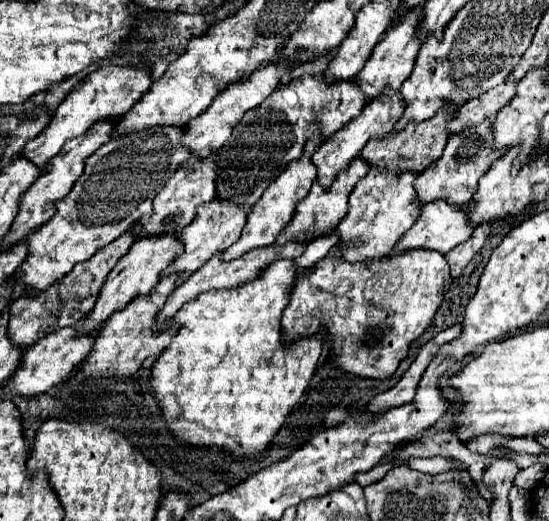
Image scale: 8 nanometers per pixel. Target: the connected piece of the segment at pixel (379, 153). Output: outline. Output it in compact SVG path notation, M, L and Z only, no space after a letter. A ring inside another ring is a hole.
M439 110L433 118L429 118L425 122L417 122L415 130L405 128L405 130L399 130L399 132L389 132L389 134L385 134L385 138L381 138L381 142L367 142L359 156L363 160L367 160L371 166L395 168L395 170L411 168L411 170L423 172L431 162L435 162L443 154L443 148L445 148L447 138L449 138L447 124L453 120L453 114L457 114L457 110L453 110L453 112ZM393 158L407 158L411 162L391 162Z

